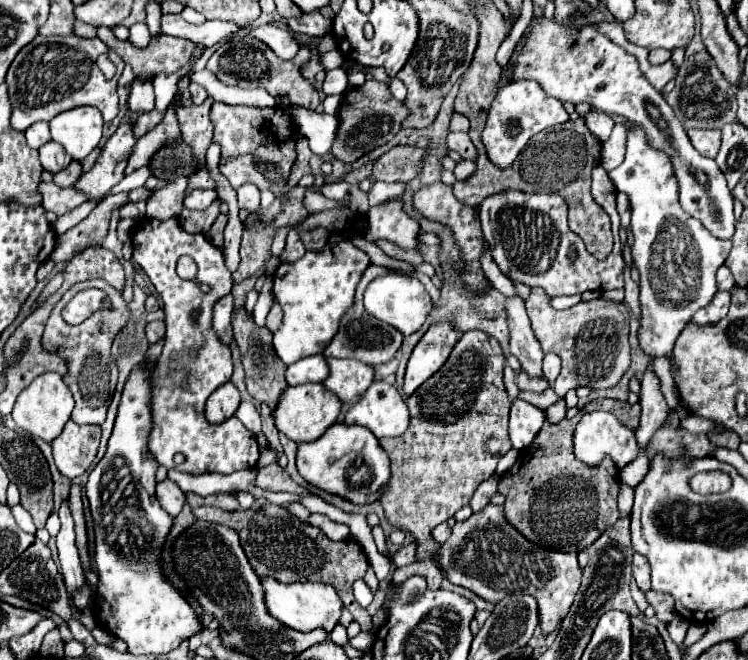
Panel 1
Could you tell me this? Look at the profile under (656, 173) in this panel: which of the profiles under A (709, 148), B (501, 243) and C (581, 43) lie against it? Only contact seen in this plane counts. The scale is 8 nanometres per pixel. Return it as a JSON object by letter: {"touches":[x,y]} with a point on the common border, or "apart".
{"A":"apart","B":{"touches":[611,181]},"C":{"touches":[677,184]}}

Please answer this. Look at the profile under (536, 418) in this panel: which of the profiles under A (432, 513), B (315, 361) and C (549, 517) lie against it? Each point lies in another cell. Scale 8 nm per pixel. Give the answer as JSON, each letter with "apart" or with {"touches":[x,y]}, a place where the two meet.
{"A":{"touches":[508,426]},"B":"apart","C":{"touches":[534,438]}}

